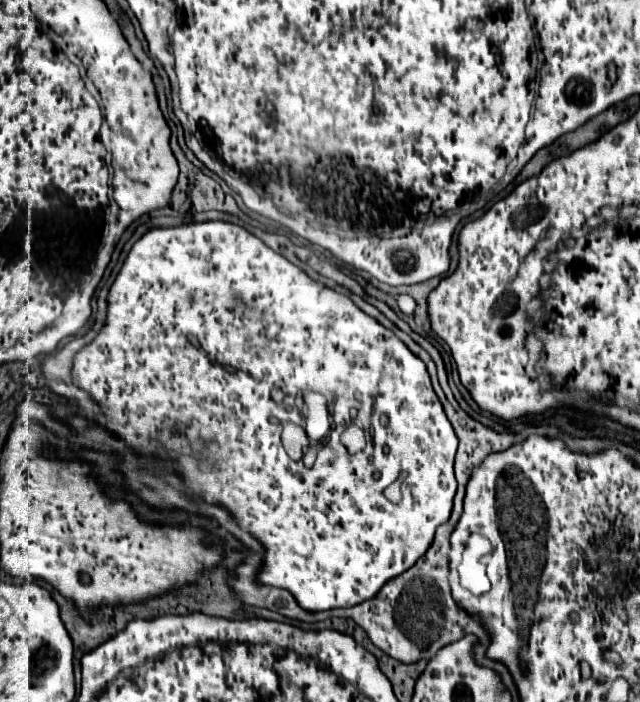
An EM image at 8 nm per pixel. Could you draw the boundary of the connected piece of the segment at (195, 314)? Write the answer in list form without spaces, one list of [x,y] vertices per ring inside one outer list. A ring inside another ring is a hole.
[[[201,222],[201,224],[187,224],[187,226],[177,226],[177,228],[153,228],[153,230],[149,230],[149,232],[147,232],[147,234],[143,234],[143,236],[141,236],[141,238],[139,238],[139,240],[137,240],[137,242],[135,242],[135,246],[133,246],[133,248],[131,248],[131,252],[129,252],[129,256],[127,256],[127,260],[125,260],[125,264],[123,264],[123,268],[121,268],[121,272],[119,272],[119,276],[117,276],[117,280],[115,280],[115,282],[113,282],[113,286],[111,286],[111,292],[109,292],[109,312],[107,312],[107,324],[105,324],[105,328],[103,328],[103,330],[101,330],[101,332],[99,332],[99,336],[97,336],[97,338],[95,338],[95,340],[93,340],[93,342],[91,342],[91,344],[89,344],[89,346],[85,346],[85,348],[83,348],[83,350],[81,350],[81,352],[79,352],[79,354],[77,354],[77,356],[75,356],[75,366],[73,366],[73,380],[75,380],[75,382],[77,382],[77,384],[79,384],[79,386],[81,386],[81,388],[85,388],[85,390],[87,390],[87,392],[89,392],[89,394],[91,394],[91,396],[93,396],[93,398],[95,398],[95,400],[97,400],[97,402],[99,402],[99,406],[101,406],[101,414],[99,414],[99,416],[93,416],[93,420],[97,420],[97,422],[101,422],[101,424],[105,424],[105,426],[107,426],[107,428],[109,428],[109,430],[113,430],[113,432],[115,432],[115,434],[117,434],[117,436],[121,436],[121,438],[123,438],[123,440],[125,440],[125,444],[126,444],[126,445],[129,445],[129,446],[132,446],[132,447],[134,447],[134,448],[135,448],[135,449],[136,449],[136,451],[137,451],[137,452],[138,452],[138,453],[139,453],[139,452],[140,452],[140,455],[141,455],[141,456],[144,456],[144,457],[147,457],[147,458],[152,458],[152,457],[154,457],[154,456],[160,456],[160,455],[163,455],[163,453],[166,453],[166,450],[165,450],[165,448],[167,448],[167,450],[169,450],[169,454],[173,454],[173,460],[177,460],[177,466],[175,466],[175,470],[177,470],[177,472],[181,472],[181,474],[183,474],[183,476],[185,476],[185,480],[189,480],[189,490],[188,490],[188,495],[193,495],[193,494],[198,494],[198,495],[200,495],[200,496],[203,496],[203,498],[205,498],[205,500],[207,500],[207,502],[213,502],[213,504],[223,504],[223,506],[227,506],[227,508],[229,508],[229,510],[231,510],[231,512],[233,512],[233,514],[235,514],[235,518],[237,518],[237,522],[239,522],[239,524],[241,524],[241,526],[245,526],[245,528],[247,528],[247,530],[249,530],[249,532],[251,532],[251,534],[253,534],[253,536],[257,536],[257,538],[259,538],[259,540],[261,540],[261,542],[263,542],[263,544],[265,544],[265,548],[267,548],[267,552],[265,552],[265,560],[263,560],[263,568],[261,568],[261,582],[263,582],[263,584],[269,584],[269,586],[279,586],[279,588],[289,588],[289,592],[293,592],[293,596],[297,596],[297,602],[299,602],[299,604],[301,604],[301,608],[305,608],[305,610],[311,610],[311,612],[319,612],[319,610],[331,610],[331,608],[347,608],[347,606],[355,606],[355,604],[361,604],[361,602],[365,602],[365,600],[369,600],[369,598],[373,598],[373,596],[375,596],[375,594],[377,594],[377,590],[381,590],[381,586],[383,586],[383,584],[385,584],[385,582],[387,582],[387,580],[391,580],[391,578],[395,578],[395,576],[399,576],[399,574],[403,574],[403,572],[405,572],[405,570],[407,570],[407,568],[411,568],[411,566],[413,566],[413,564],[415,564],[415,562],[417,562],[417,560],[419,560],[419,558],[421,558],[421,556],[423,556],[423,554],[425,554],[425,552],[427,552],[427,548],[429,548],[429,546],[431,546],[431,542],[433,542],[433,534],[435,534],[435,528],[437,528],[437,526],[439,526],[439,524],[443,524],[443,522],[447,522],[447,520],[449,520],[449,514],[451,514],[451,506],[453,506],[453,496],[455,496],[455,490],[457,490],[457,482],[455,482],[455,474],[453,474],[453,458],[455,458],[455,452],[457,452],[457,436],[455,436],[455,432],[453,432],[453,426],[451,426],[451,422],[449,422],[449,420],[447,420],[447,416],[445,416],[445,412],[443,412],[443,406],[441,406],[441,402],[439,402],[439,398],[437,398],[437,394],[435,394],[435,392],[433,392],[433,388],[431,388],[431,380],[429,380],[429,374],[427,374],[427,368],[425,368],[425,364],[423,364],[423,362],[421,362],[421,360],[419,360],[419,358],[417,358],[417,356],[415,356],[415,354],[413,354],[413,352],[411,352],[411,350],[409,350],[409,348],[407,348],[407,346],[405,346],[405,344],[403,344],[403,342],[401,342],[401,340],[399,340],[399,338],[397,338],[397,336],[395,336],[395,334],[391,334],[391,330],[387,330],[387,328],[383,328],[383,326],[381,326],[381,324],[379,324],[379,322],[377,322],[377,320],[375,320],[375,318],[371,318],[371,316],[369,316],[369,314],[365,314],[365,312],[363,312],[363,310],[359,310],[359,308],[357,308],[357,306],[355,306],[355,304],[353,304],[353,300],[351,300],[351,298],[349,298],[349,296],[345,296],[345,294],[339,294],[339,292],[335,292],[335,290],[331,290],[331,288],[327,288],[327,286],[325,286],[325,284],[321,284],[321,282],[317,282],[317,280],[313,280],[313,278],[309,278],[309,276],[307,276],[307,274],[305,274],[305,272],[303,272],[303,270],[301,270],[301,268],[299,268],[299,266],[295,266],[295,264],[291,264],[291,262],[289,262],[289,260],[287,260],[287,258],[285,258],[285,256],[281,256],[281,254],[279,254],[279,252],[275,252],[275,250],[271,250],[271,248],[269,248],[269,246],[267,246],[267,244],[265,244],[265,242],[263,242],[263,240],[259,240],[259,238],[257,238],[257,236],[253,236],[253,234],[251,234],[251,232],[249,232],[249,230],[245,230],[245,228],[243,228],[243,226],[237,226],[237,224],[231,224],[231,222]],[[275,388],[281,388],[281,390],[283,390],[283,392],[285,392],[285,394],[283,394],[283,400],[281,400],[281,402],[277,402],[277,400],[275,400],[275,398],[273,398],[273,390],[275,390]],[[311,390],[313,390],[313,392],[319,392],[319,394],[335,394],[335,396],[337,396],[337,400],[341,400],[341,404],[343,404],[343,410],[349,410],[349,408],[357,408],[357,412],[359,412],[359,426],[361,426],[361,428],[363,428],[363,430],[365,430],[365,434],[367,434],[367,446],[365,446],[365,448],[363,448],[363,452],[357,452],[357,454],[349,454],[349,452],[347,452],[347,450],[345,450],[345,448],[343,448],[343,446],[341,446],[341,442],[339,442],[339,438],[333,438],[333,446],[327,446],[327,448],[331,448],[331,450],[333,450],[333,456],[317,456],[317,462],[315,462],[315,466],[311,466],[311,468],[307,468],[307,466],[305,466],[305,464],[303,464],[303,460],[291,460],[291,458],[289,458],[289,456],[287,456],[287,452],[285,452],[285,448],[283,448],[283,444],[281,444],[281,438],[279,438],[279,434],[281,434],[281,430],[283,430],[283,422],[285,422],[285,420],[293,420],[293,418],[295,418],[295,408],[293,408],[293,404],[295,404],[295,396],[297,396],[297,392],[311,392]],[[167,430],[171,430],[171,432],[173,432],[173,430],[175,430],[175,432],[177,432],[177,434],[181,434],[181,436],[183,436],[183,440],[185,440],[185,442],[183,442],[183,444],[167,444],[167,442],[163,442],[163,446],[165,446],[165,448],[164,448],[164,447],[163,447],[163,446],[162,446],[162,445],[161,445],[161,444],[160,444],[160,443],[159,443],[159,442],[158,442],[158,441],[157,441],[157,440],[155,440],[155,439],[153,439],[153,438],[157,438],[157,436],[165,436],[165,434],[167,434]],[[395,480],[399,480],[399,482],[401,482],[401,502],[397,502],[397,504],[393,504],[393,502],[389,502],[389,500],[387,500],[387,498],[385,498],[385,496],[383,496],[383,490],[385,490],[385,488],[387,488],[387,486],[389,486],[389,484],[393,484],[393,482],[395,482]]]

